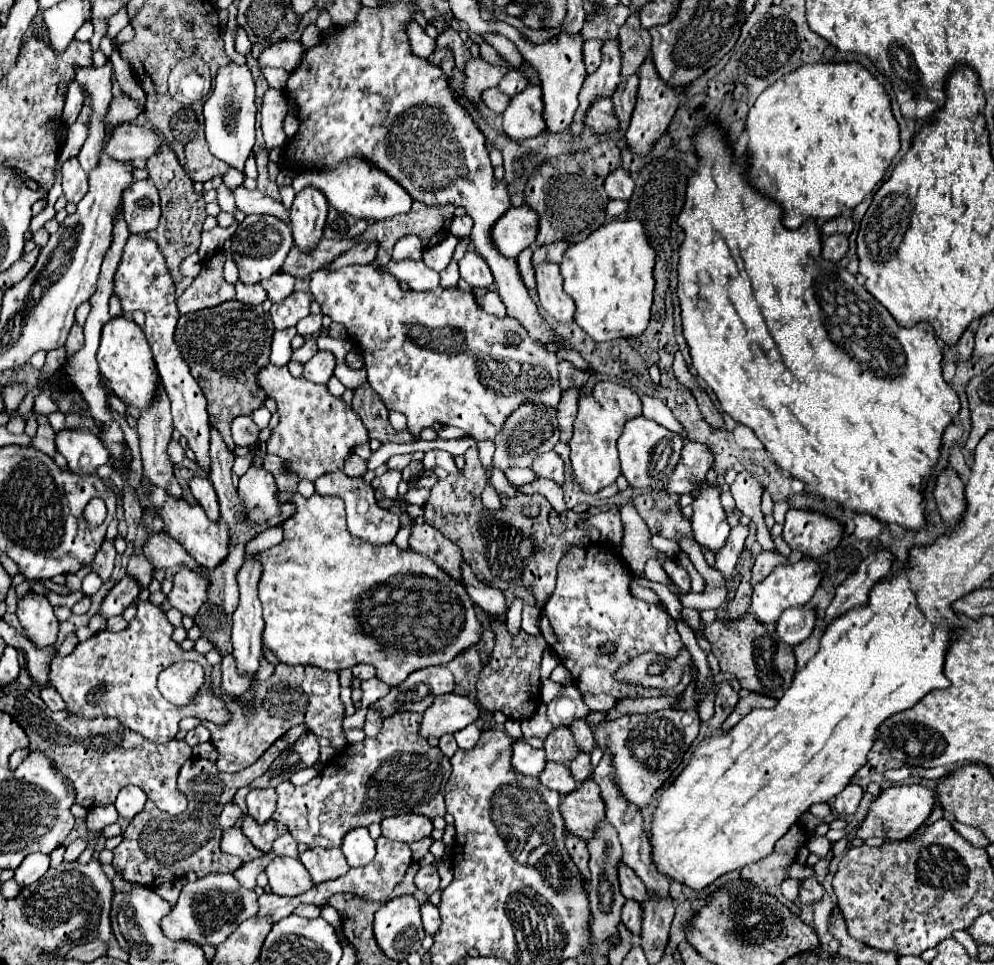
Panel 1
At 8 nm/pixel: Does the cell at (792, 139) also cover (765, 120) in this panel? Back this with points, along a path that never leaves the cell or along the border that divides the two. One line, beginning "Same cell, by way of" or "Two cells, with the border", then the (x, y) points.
Same cell, by way of (775, 132)

